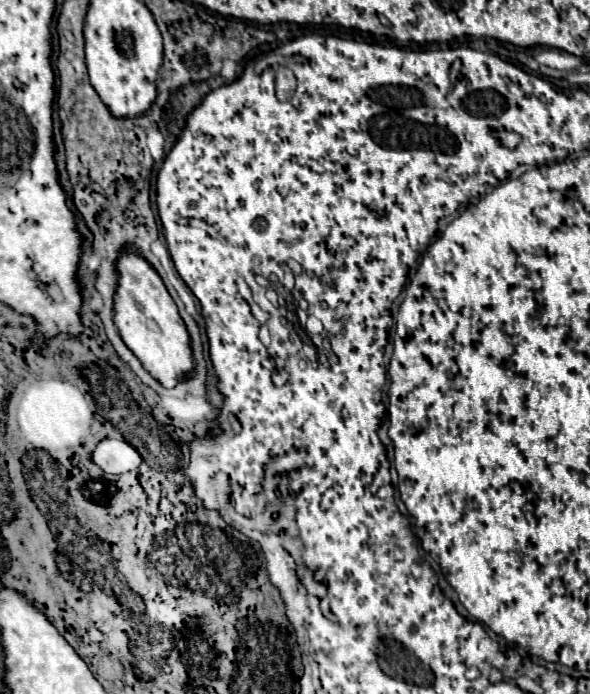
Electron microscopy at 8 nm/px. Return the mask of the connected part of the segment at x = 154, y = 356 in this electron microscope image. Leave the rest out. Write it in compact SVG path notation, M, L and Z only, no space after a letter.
M126 252L116 262L116 268L120 280L114 296L114 324L118 326L124 344L138 356L142 366L164 388L174 388L176 384L188 380L196 366L186 324L180 318L164 282L144 258L134 252Z

